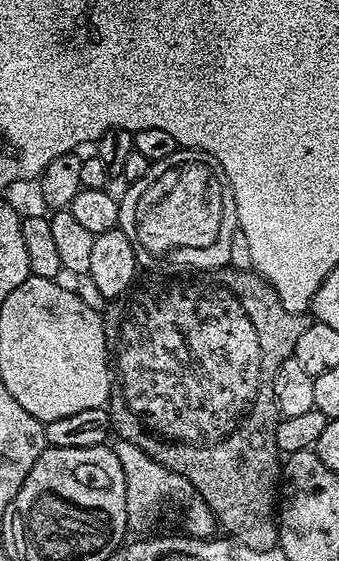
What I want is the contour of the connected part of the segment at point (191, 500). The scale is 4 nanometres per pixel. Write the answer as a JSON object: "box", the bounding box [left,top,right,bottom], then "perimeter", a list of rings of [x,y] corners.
{"box":[112,439,216,539],"perimeter":[[[121,439],[115,440],[112,448],[116,459],[120,459],[120,467],[124,469],[124,487],[126,488],[126,515],[127,518],[142,521],[145,517],[150,517],[165,501],[179,501],[180,504],[186,505],[182,517],[186,520],[185,532],[192,537],[201,537],[210,539],[215,536],[216,522],[214,512],[203,503],[201,497],[195,493],[192,483],[184,479],[184,475],[176,475],[168,467],[156,463],[140,447]]]}

